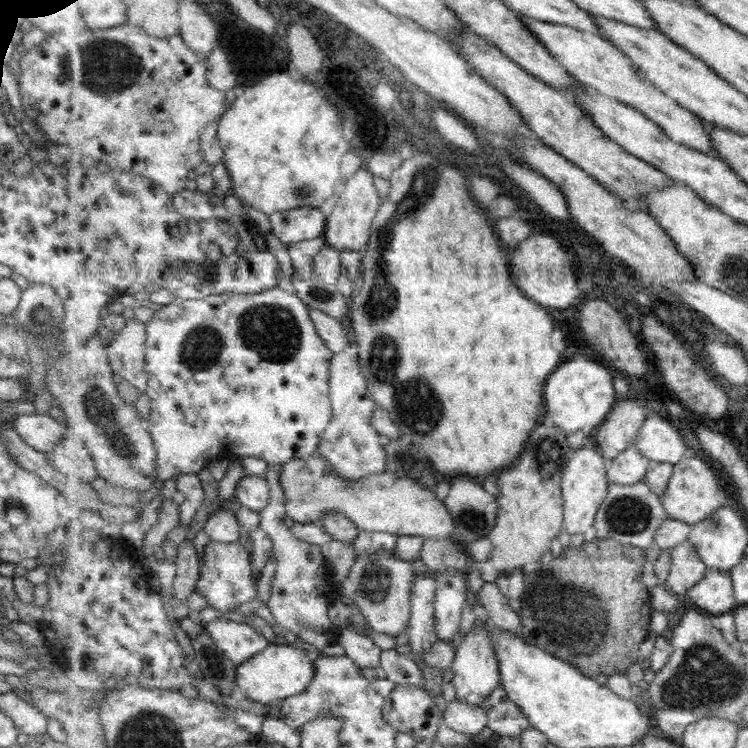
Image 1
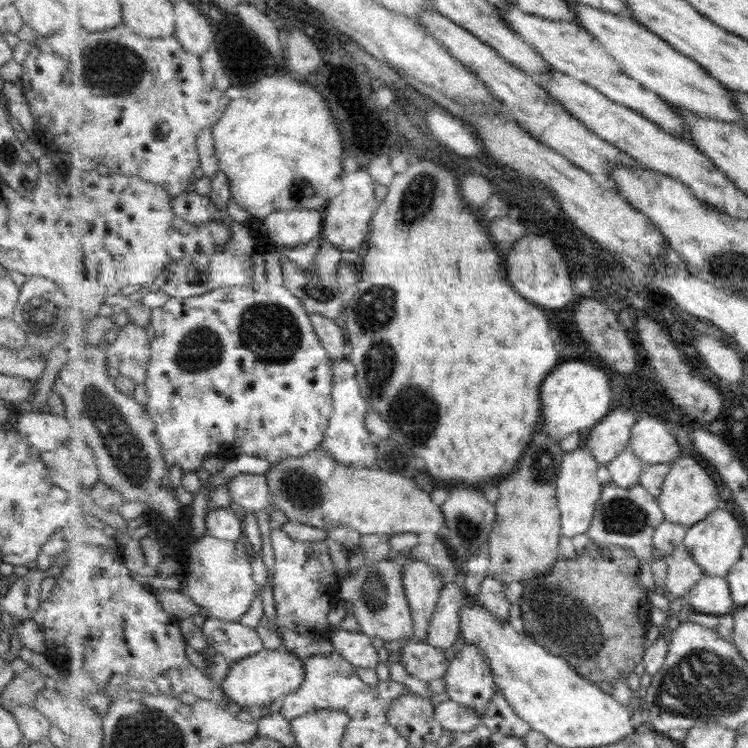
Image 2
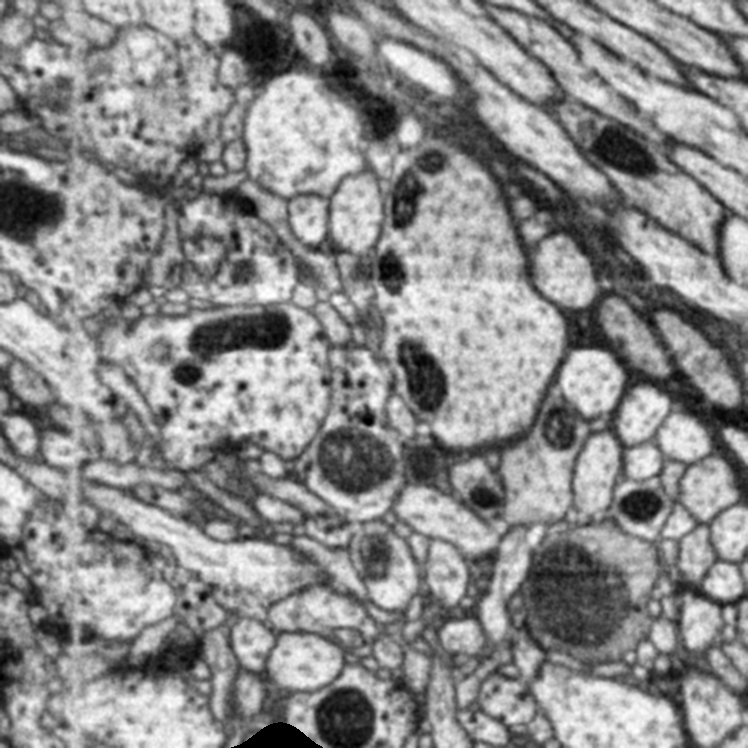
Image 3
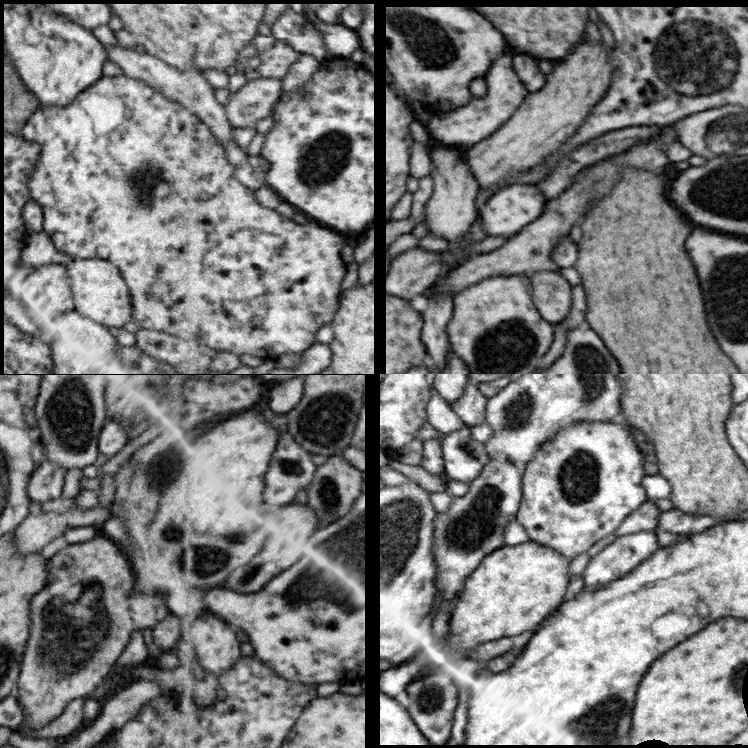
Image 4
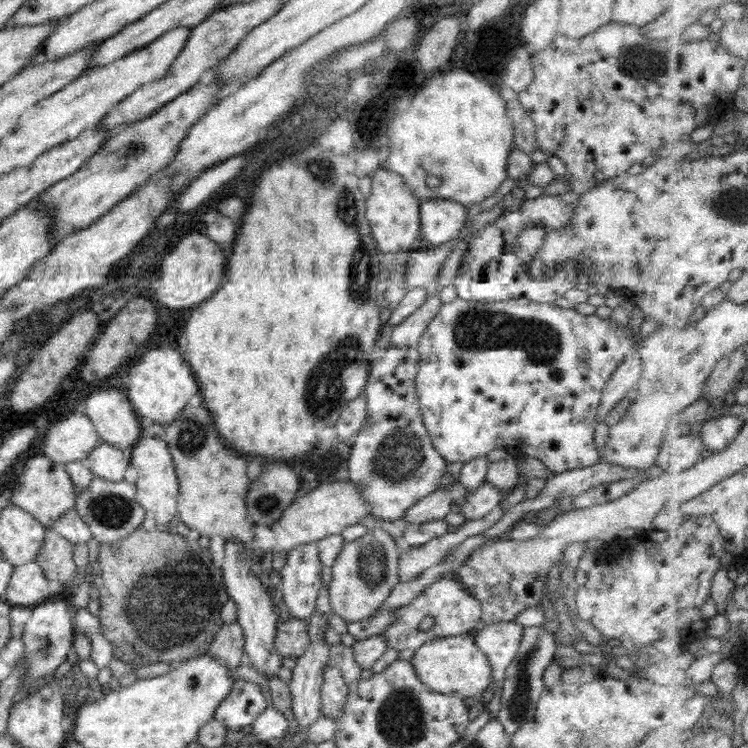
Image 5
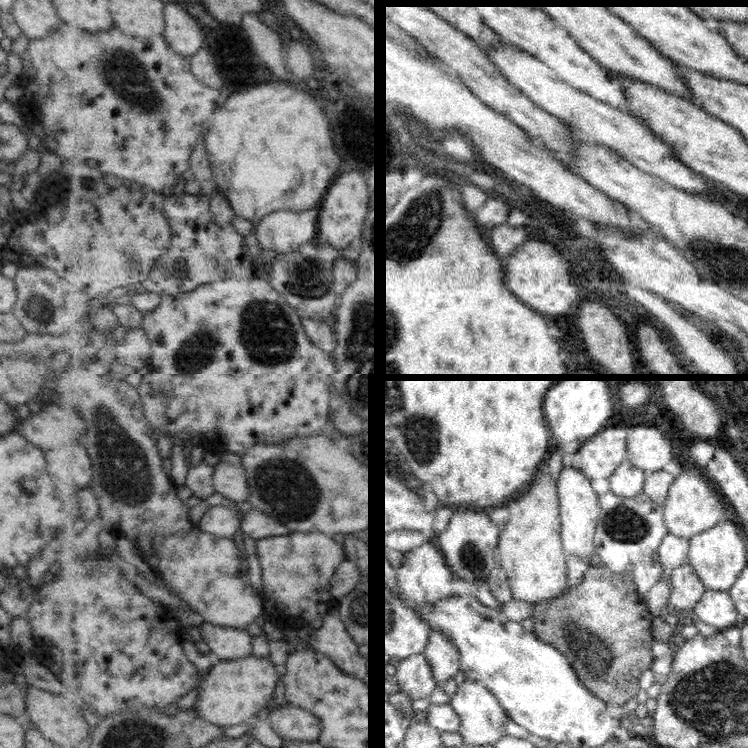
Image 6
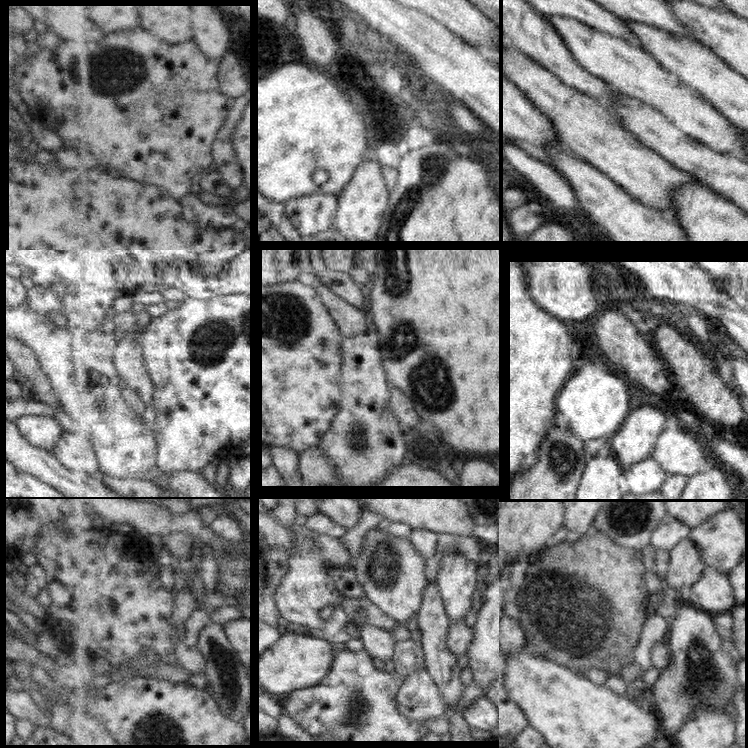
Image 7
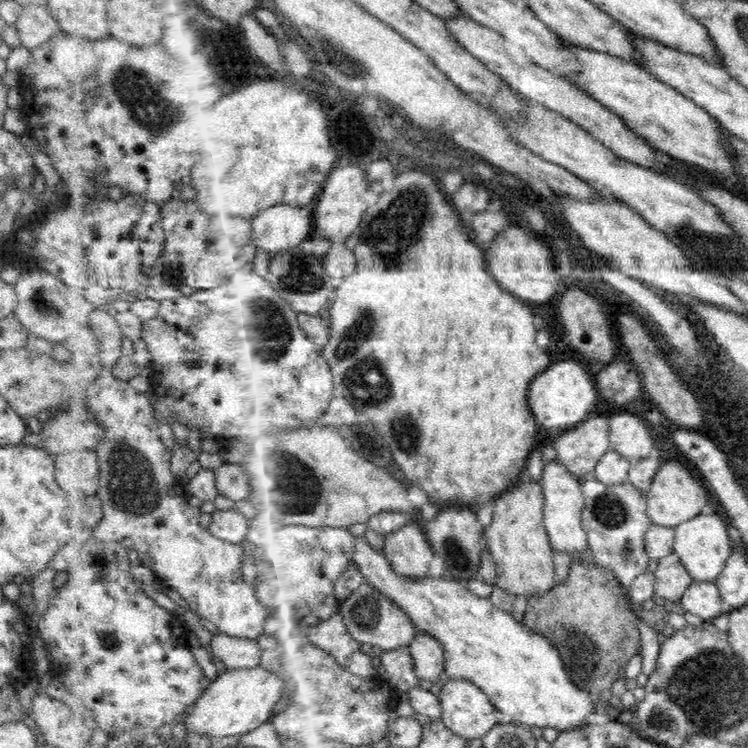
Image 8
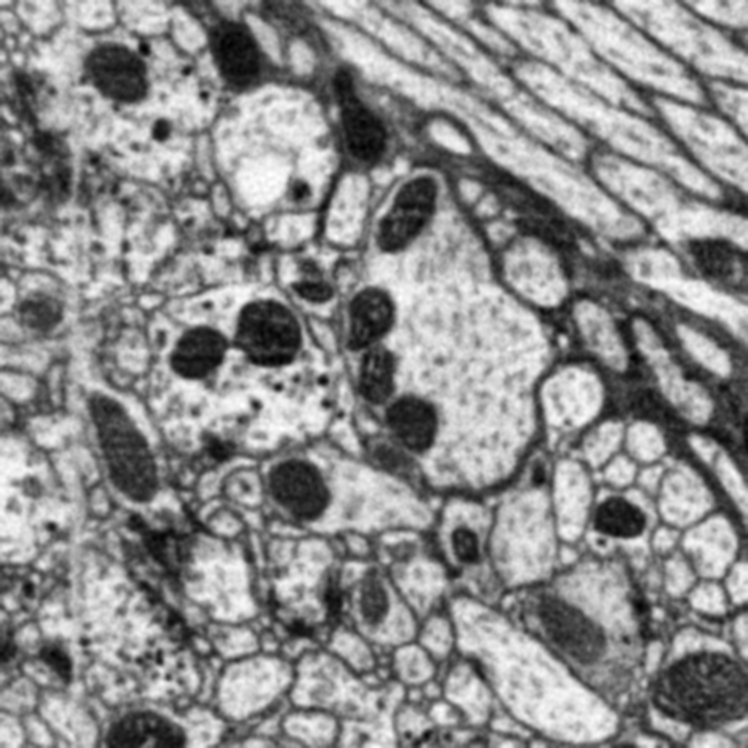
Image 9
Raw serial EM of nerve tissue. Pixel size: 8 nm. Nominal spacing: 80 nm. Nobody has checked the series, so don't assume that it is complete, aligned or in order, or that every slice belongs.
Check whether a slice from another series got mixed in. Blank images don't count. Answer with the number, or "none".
4

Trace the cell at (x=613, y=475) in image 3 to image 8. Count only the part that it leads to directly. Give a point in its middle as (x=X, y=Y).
(x=564, y=494)

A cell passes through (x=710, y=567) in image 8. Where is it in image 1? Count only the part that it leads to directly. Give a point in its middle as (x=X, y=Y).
(x=723, y=541)

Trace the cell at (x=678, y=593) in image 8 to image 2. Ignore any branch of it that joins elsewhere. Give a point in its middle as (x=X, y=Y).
(x=684, y=573)

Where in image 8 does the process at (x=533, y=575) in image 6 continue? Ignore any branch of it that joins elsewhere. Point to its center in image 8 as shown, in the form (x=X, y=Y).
(x=519, y=540)

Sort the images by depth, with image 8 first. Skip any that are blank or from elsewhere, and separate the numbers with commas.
8, 6, 9, 2, 1, 7, 5, 3

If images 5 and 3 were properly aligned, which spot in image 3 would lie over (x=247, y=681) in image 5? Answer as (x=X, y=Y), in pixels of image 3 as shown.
(x=500, y=681)

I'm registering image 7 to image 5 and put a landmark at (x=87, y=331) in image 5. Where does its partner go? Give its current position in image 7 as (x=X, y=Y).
(x=670, y=343)

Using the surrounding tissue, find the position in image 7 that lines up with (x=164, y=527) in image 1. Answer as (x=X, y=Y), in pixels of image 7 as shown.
(x=169, y=523)

